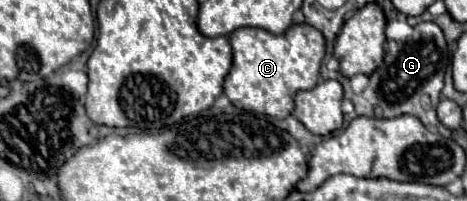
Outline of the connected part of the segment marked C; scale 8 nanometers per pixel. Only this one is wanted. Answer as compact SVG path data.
M293 24L283 34L271 34L263 28L239 28L231 34L231 46L233 46L233 66L225 78L225 96L241 110L251 110L259 114L267 114L273 118L287 118L295 104L293 96L299 90L315 88L319 82L319 66L325 56L325 38L323 34L309 26L309 24Z

